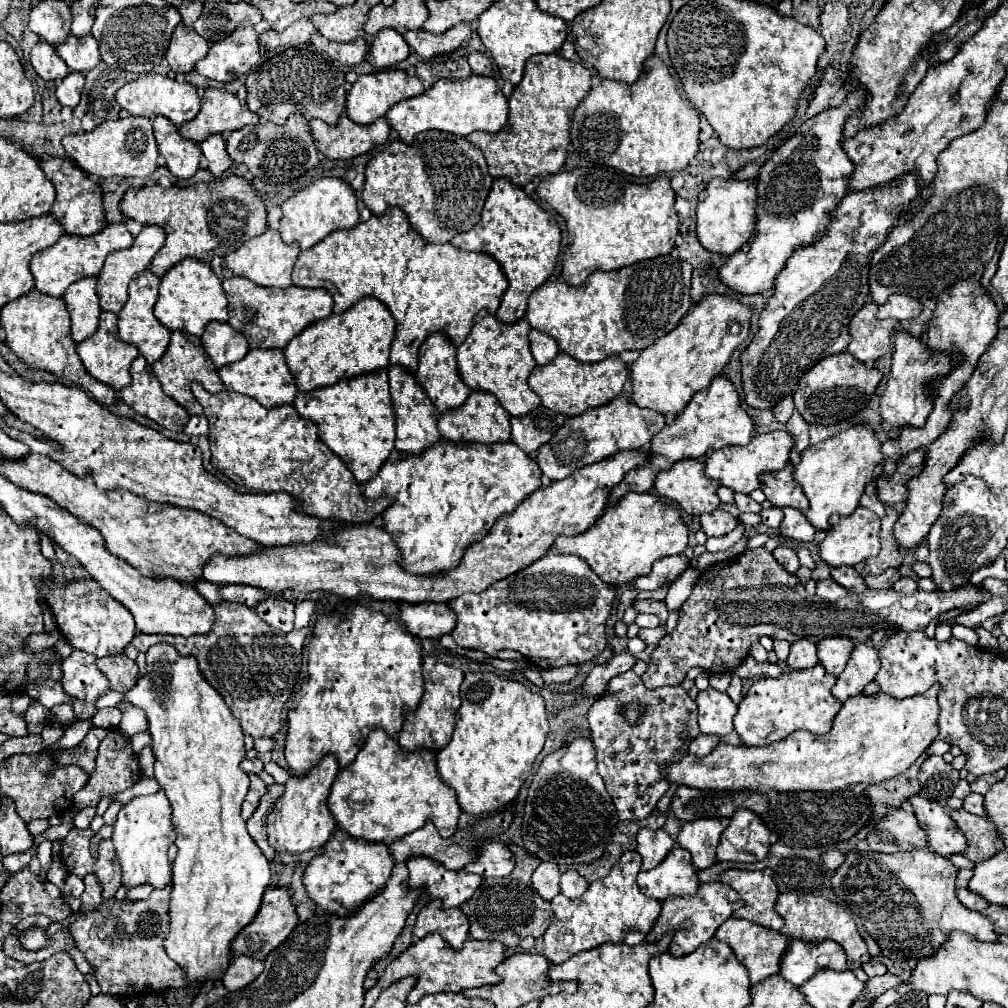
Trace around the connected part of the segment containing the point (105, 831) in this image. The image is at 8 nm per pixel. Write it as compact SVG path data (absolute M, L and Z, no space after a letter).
M103 825L103 827L99 829L99 833L91 839L91 853L93 853L93 857L97 857L97 847L99 847L99 843L105 841L105 839L109 839L111 835L113 835L113 829L111 829L111 827Z

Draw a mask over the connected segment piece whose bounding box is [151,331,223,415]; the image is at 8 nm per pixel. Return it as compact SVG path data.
M173 331L173 333L171 333L171 343L169 343L167 351L165 351L163 357L161 357L157 363L153 363L151 367L153 367L155 377L157 377L159 383L161 383L163 391L165 391L171 399L175 399L181 407L185 407L189 415L199 415L199 413L203 413L201 405L197 403L197 399L195 399L195 397L191 395L191 391L189 391L189 383L199 381L209 393L219 393L219 391L223 391L223 383L221 383L221 379L219 379L217 367L213 365L211 357L205 353L201 339L199 339L199 337L193 337L193 335L185 335L183 331Z

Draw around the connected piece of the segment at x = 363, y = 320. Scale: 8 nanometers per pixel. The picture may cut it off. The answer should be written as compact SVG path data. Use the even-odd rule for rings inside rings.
M363 297L341 315L329 315L303 329L283 349L297 387L311 391L315 387L333 385L339 379L363 375L381 367L389 367L389 349L395 337L395 319L385 303L375 297Z

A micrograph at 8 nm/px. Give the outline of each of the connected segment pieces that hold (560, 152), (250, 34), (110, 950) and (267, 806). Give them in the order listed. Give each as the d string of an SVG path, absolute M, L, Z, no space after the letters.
M555 53L527 59L525 75L509 97L507 125L497 133L475 131L469 135L469 141L483 151L491 177L507 177L515 185L525 187L537 175L557 173L567 159L573 113L589 91L591 73L581 63Z
M241 23L225 41L213 43L209 53L195 63L197 73L219 83L229 83L249 73L261 57L261 45L257 39L259 33L253 23Z
M87 875L81 895L85 915L67 925L75 947L85 955L103 993L123 999L161 993L165 989L183 989L187 985L185 971L167 955L163 941L169 933L169 895L171 885L155 889L143 901L103 901L97 875Z
M269 785L267 787L267 793L261 797L261 801L259 801L259 805L257 805L257 809L255 809L255 813L249 817L249 821L247 821L247 829L249 829L249 835L253 837L253 841L259 845L259 849L263 851L263 855L269 859L269 861L273 861L275 859L275 851L269 847L269 843L267 843L267 815L269 815L269 811L271 811L271 807L275 805L275 801L277 801L277 797L283 793L283 785Z

